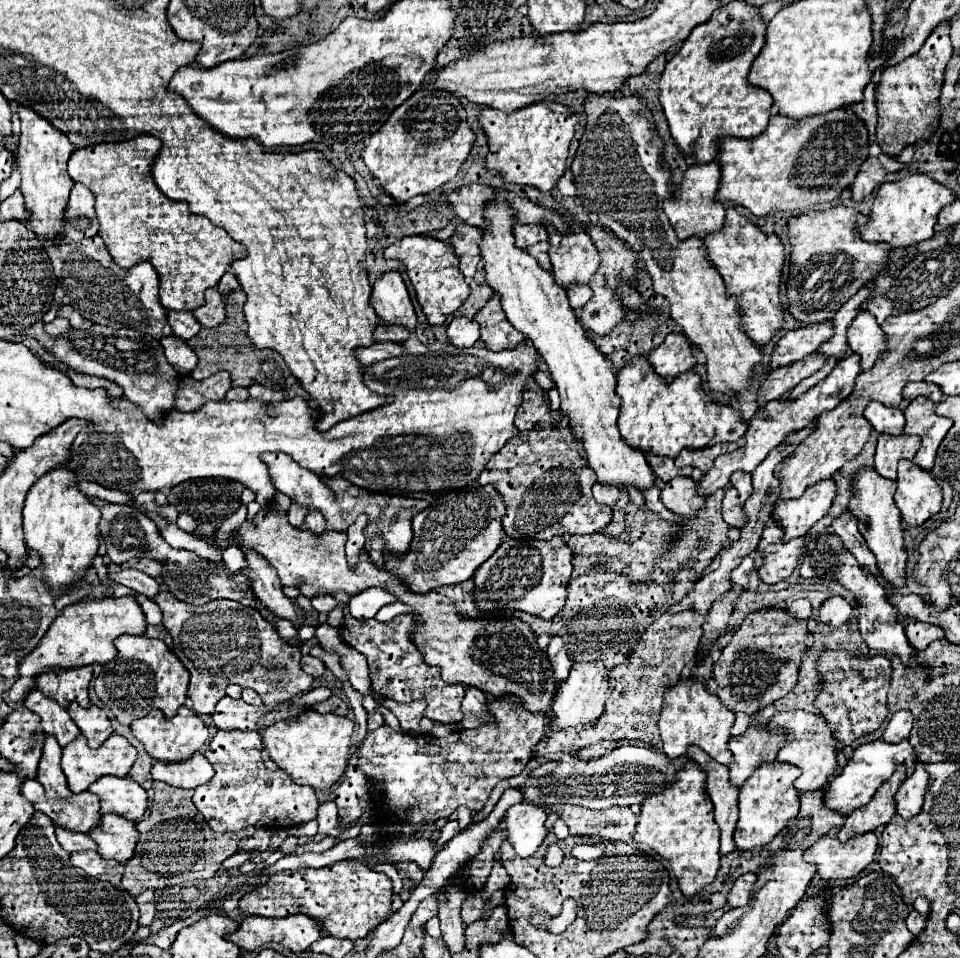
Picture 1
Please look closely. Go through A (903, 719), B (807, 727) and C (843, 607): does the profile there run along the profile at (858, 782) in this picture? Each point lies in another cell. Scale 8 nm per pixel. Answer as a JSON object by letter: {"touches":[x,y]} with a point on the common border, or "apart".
{"A":{"touches":[893,742]},"B":{"touches":[833,777]},"C":"apart"}

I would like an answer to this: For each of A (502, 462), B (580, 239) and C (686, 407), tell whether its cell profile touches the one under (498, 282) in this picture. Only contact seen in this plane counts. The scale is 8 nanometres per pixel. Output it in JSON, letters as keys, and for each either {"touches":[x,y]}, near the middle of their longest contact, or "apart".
{"A":{"touches":[582,446]},"B":{"touches":[557,282]},"C":{"touches":[617,420]}}

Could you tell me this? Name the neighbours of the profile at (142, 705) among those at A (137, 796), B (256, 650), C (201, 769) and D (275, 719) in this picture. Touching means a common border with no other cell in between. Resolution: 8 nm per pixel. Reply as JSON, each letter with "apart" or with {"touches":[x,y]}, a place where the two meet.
{"A":"apart","B":{"touches":[186,670]},"C":"apart","D":"apart"}

